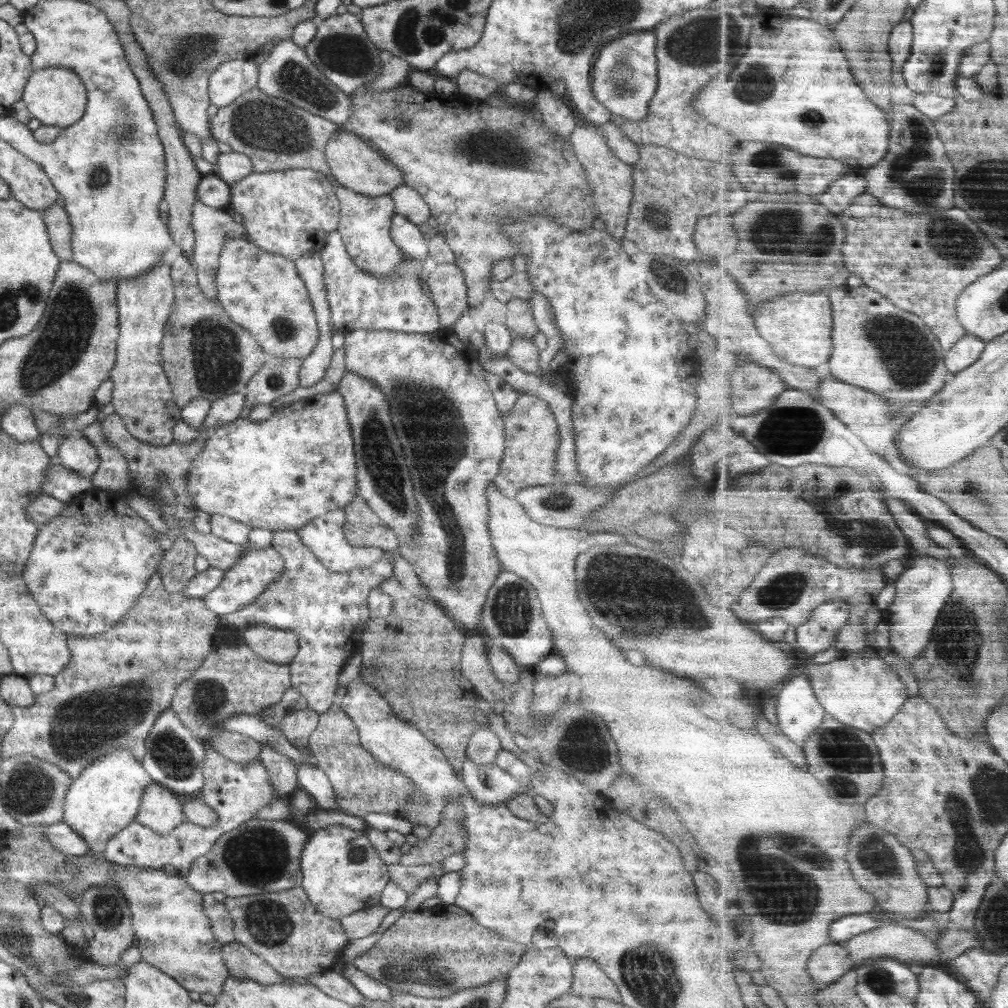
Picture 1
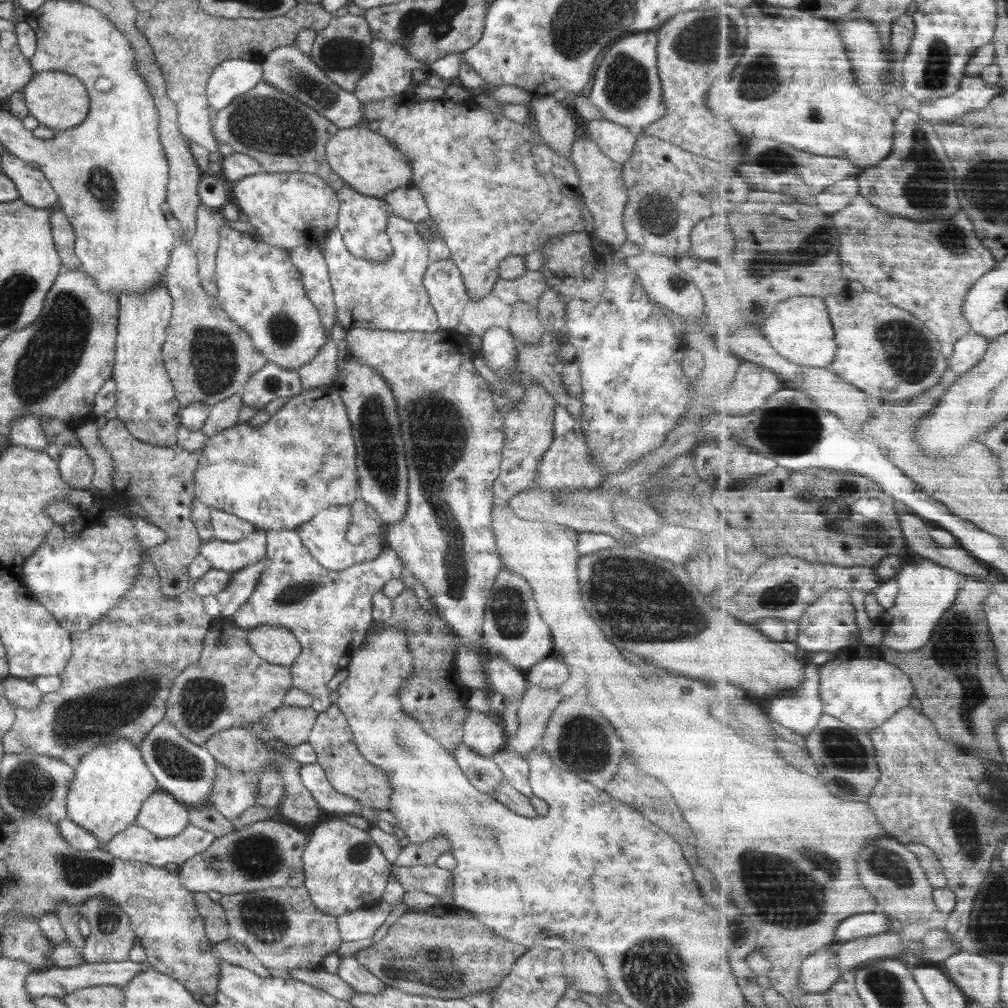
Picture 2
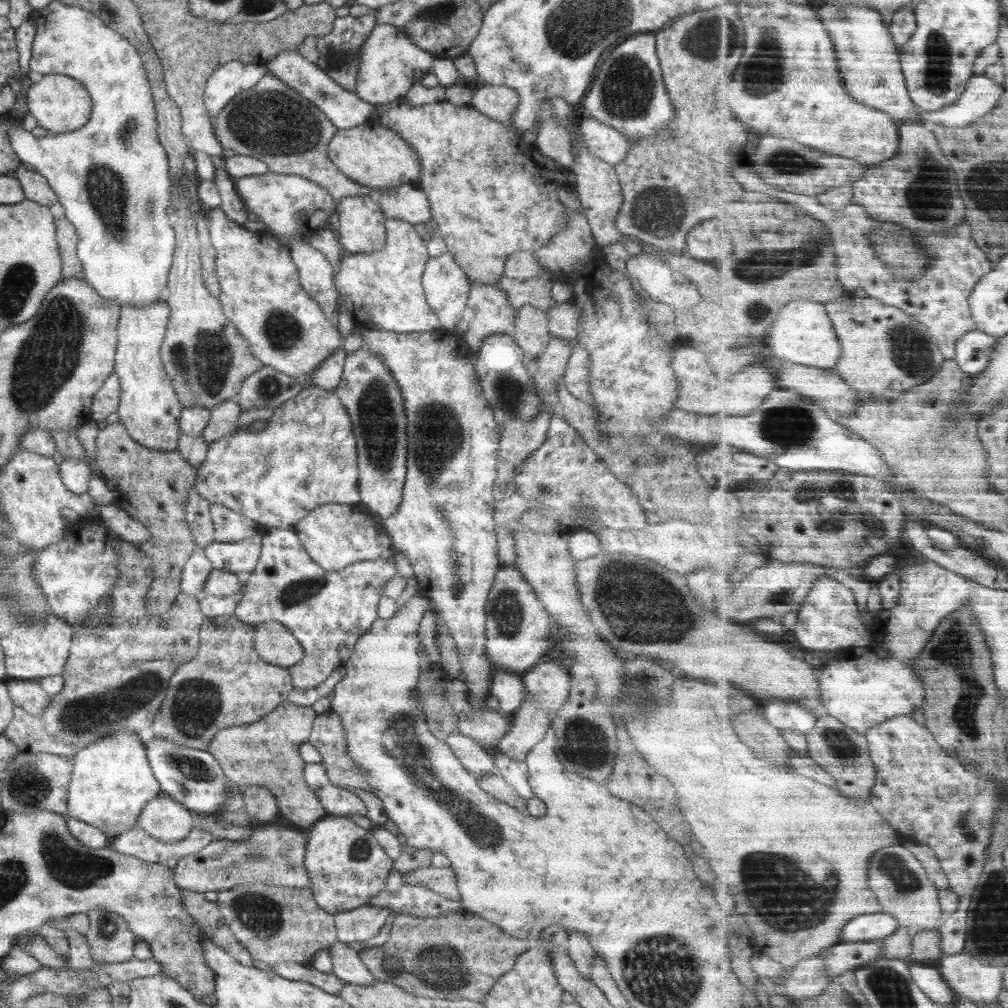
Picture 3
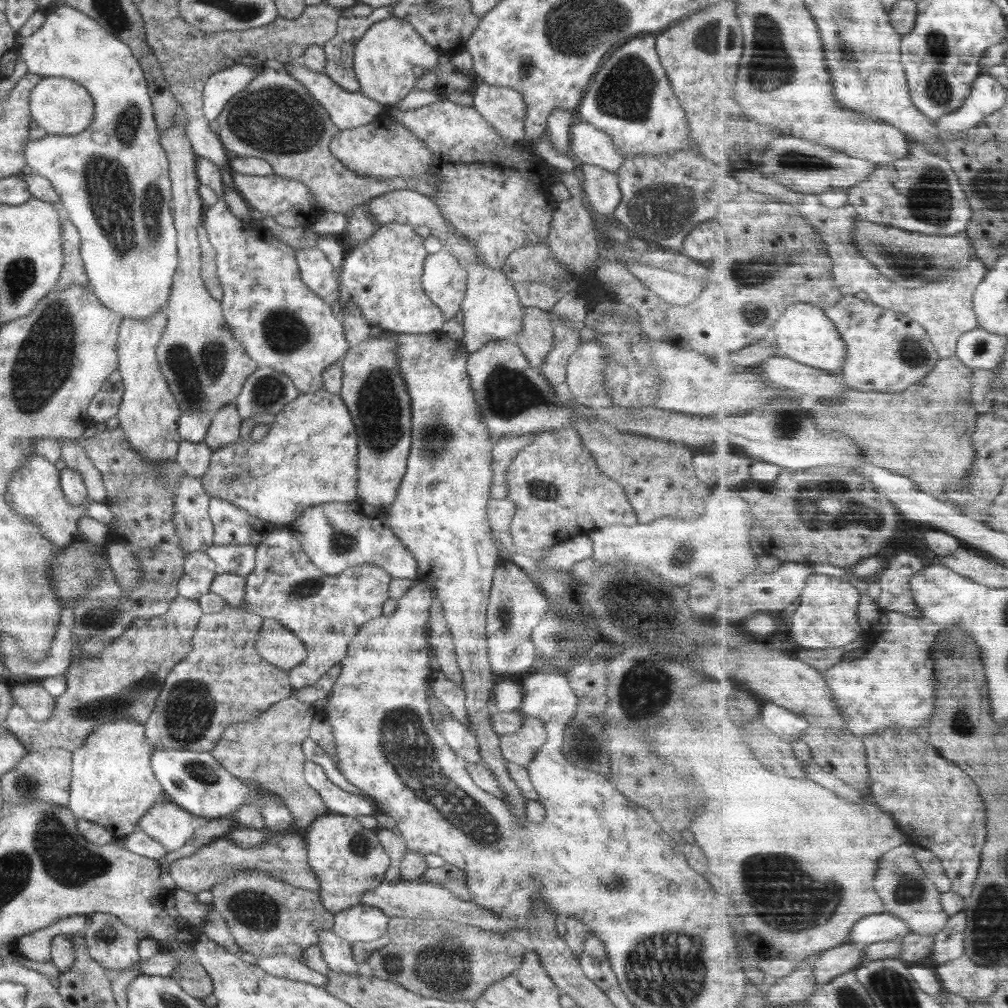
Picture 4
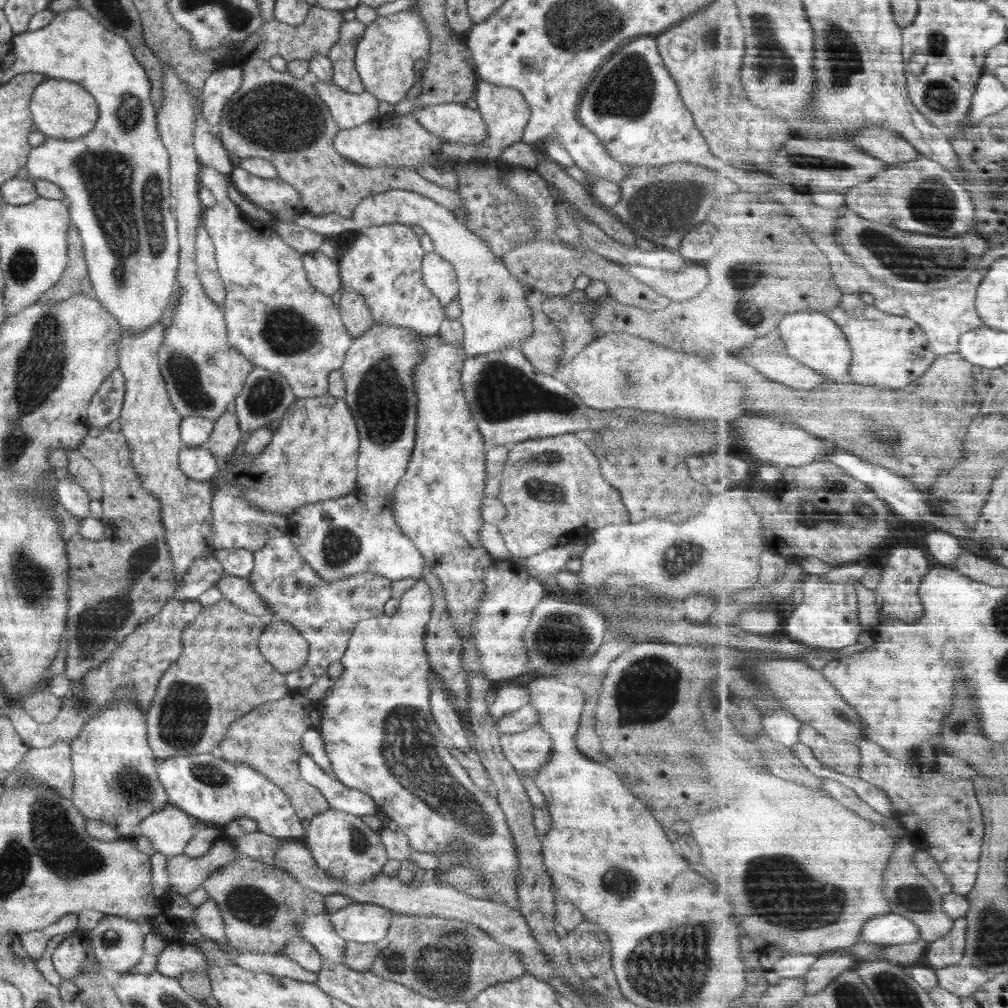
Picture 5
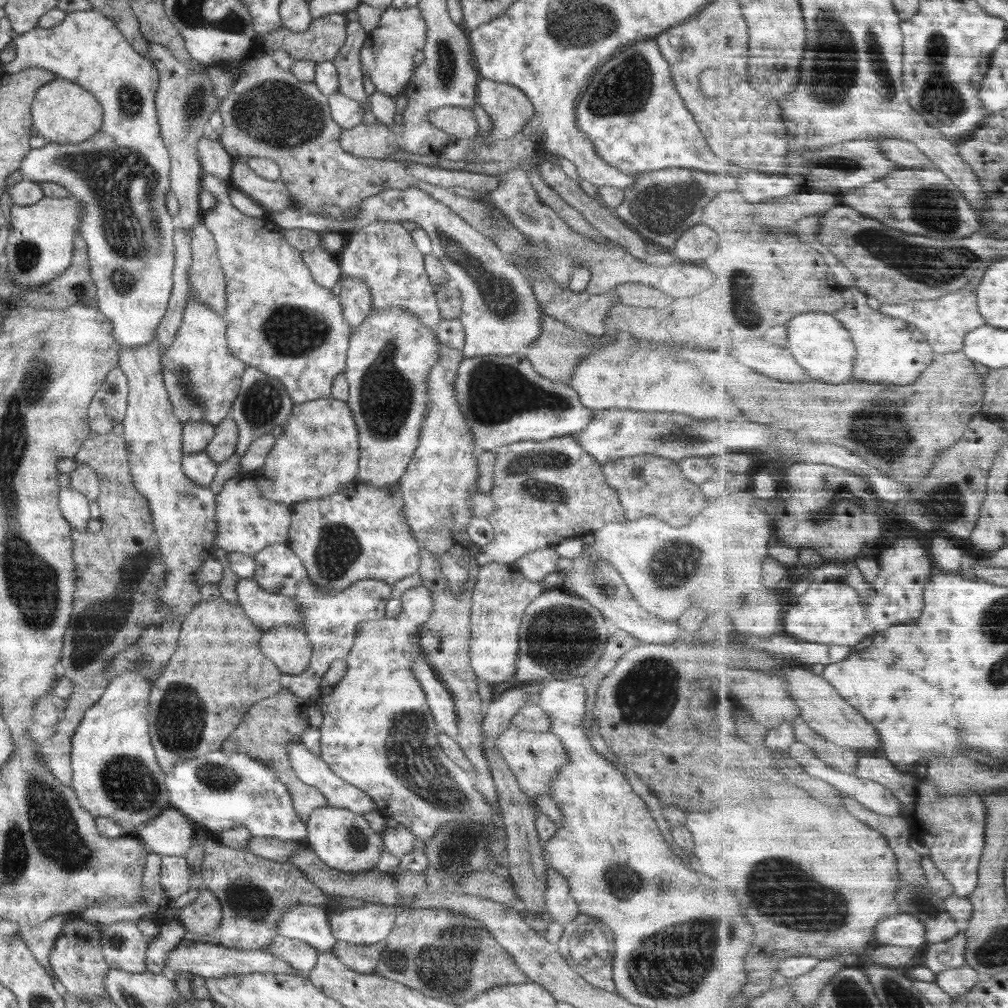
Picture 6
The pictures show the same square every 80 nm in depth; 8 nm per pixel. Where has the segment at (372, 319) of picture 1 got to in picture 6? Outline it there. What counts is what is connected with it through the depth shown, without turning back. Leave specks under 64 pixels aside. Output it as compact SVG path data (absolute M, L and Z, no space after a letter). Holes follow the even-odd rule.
M378 221L356 228L352 231L352 238L348 246L337 255L341 278L359 278L366 283L370 294L373 296L373 310L387 310L387 308L405 308L409 310L422 324L428 328L437 328L441 320L437 305L434 286L429 281L423 263L423 256L416 250L411 232L406 230L401 223Z

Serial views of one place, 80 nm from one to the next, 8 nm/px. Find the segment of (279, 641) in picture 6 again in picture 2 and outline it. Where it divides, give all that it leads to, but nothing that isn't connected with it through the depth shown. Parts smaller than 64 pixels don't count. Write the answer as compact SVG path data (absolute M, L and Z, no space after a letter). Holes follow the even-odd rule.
M259 625L248 631L247 638L255 654L272 665L289 668L300 657L300 643L286 628Z

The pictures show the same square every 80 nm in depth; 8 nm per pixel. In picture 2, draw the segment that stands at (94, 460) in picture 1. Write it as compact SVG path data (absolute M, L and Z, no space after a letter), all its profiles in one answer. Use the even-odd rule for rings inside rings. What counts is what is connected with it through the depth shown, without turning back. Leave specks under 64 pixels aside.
M80 443L65 446L58 461L61 477L70 488L90 489L95 468L91 456Z

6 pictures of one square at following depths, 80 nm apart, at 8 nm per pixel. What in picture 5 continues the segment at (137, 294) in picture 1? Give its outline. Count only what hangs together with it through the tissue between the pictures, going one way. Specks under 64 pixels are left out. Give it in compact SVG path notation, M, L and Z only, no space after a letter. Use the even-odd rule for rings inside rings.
M162 322L131 335L124 331L119 342L118 369L125 378L124 402L120 413L120 428L128 443L131 463L144 488L161 504L161 523L175 568L176 600L187 600L177 586L190 568L192 561L213 554L212 486L186 476L179 467L179 452L185 446L181 439L181 416L168 397L161 375L157 352L164 340Z

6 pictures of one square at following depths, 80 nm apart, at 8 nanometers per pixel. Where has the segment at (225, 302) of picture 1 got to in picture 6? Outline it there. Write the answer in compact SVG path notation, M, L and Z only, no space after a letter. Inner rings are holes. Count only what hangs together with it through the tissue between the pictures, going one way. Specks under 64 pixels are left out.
M204 172L202 178L202 189L212 193L215 196L216 204L210 209L202 213L201 223L212 233L214 240L216 240L216 246L218 246L218 258L220 258L220 266L223 270L226 286L226 314L224 314L224 322L226 323L225 337L227 338L227 345L230 352L241 360L244 364L248 364L248 367L254 367L284 383L286 394L290 395L290 398L294 403L300 404L308 402L309 400L327 399L332 397L332 379L339 374L343 374L346 368L347 350L349 349L349 338L352 333L350 325L345 321L343 317L342 307L338 297L332 293L328 288L324 288L314 282L309 268L303 261L303 256L300 251L294 249L287 240L283 237L281 229L275 224L274 221L269 218L254 218L242 214L240 210L234 208L234 205L229 199L230 183L216 179L210 174Z

